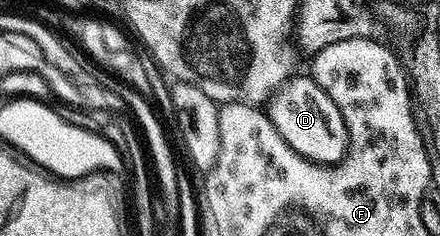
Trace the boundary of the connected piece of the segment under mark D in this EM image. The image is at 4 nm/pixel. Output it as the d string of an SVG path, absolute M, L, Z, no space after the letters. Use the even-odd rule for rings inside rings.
M288 77L270 95L265 106L265 113L270 118L273 128L302 158L311 162L330 164L338 162L347 151L347 129L341 112L325 91L315 83L314 78Z

